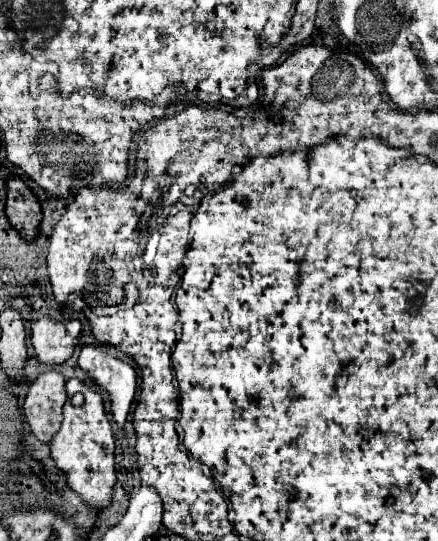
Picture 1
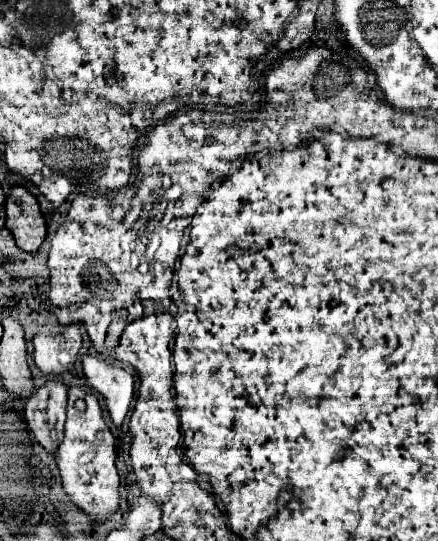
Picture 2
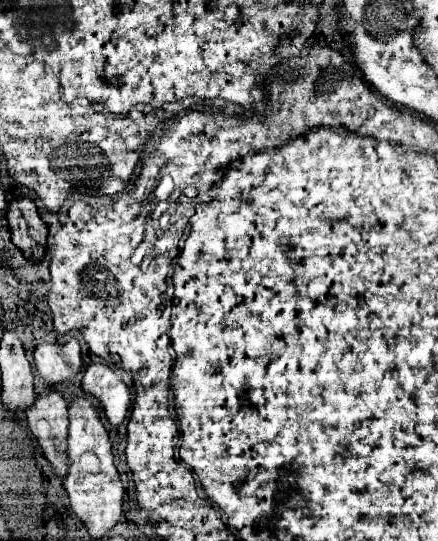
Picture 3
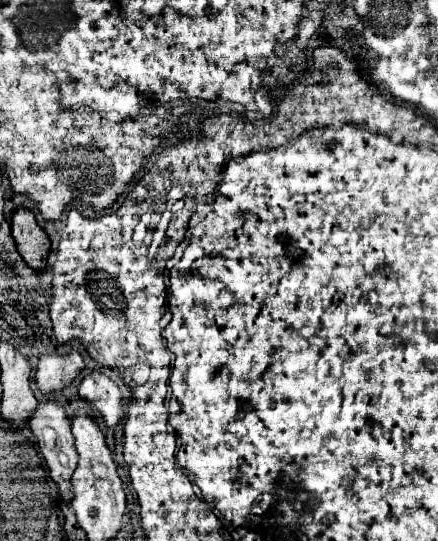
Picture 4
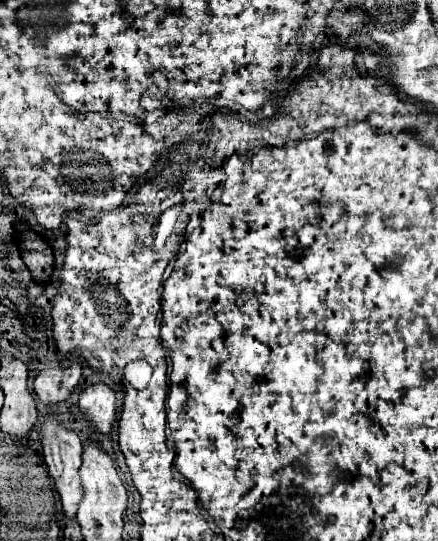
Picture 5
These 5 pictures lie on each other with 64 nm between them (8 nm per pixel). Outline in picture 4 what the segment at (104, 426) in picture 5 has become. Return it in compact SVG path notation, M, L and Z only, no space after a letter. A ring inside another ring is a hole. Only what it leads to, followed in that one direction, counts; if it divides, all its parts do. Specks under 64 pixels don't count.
M94 370L88 374L78 388L80 398L92 402L92 406L98 410L98 414L104 418L106 426L116 426L124 416L124 394L118 388L118 384L102 374L100 370Z

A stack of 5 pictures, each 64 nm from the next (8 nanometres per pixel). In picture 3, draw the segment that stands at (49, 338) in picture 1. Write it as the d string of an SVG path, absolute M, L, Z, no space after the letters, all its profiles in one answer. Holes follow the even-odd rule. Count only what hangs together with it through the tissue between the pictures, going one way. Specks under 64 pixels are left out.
M72 336L66 344L38 344L34 352L34 364L46 384L70 380L82 364L76 336Z

